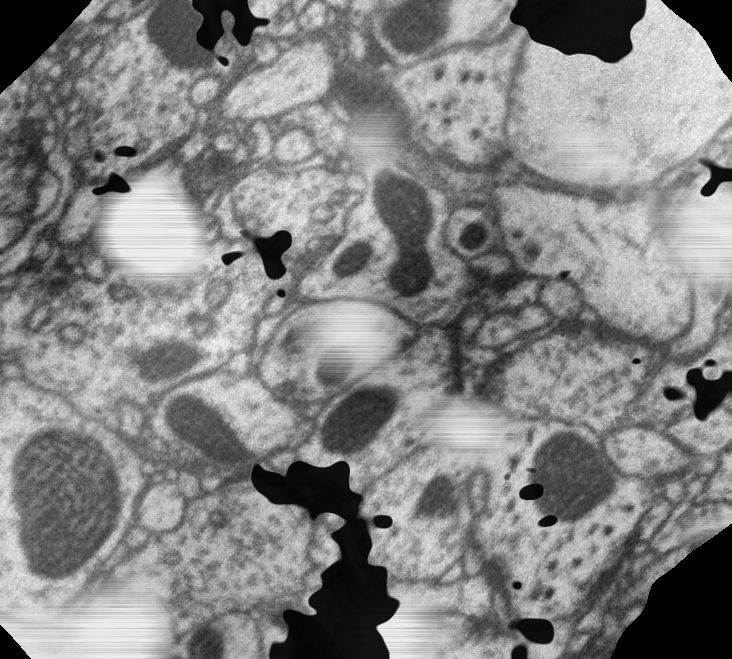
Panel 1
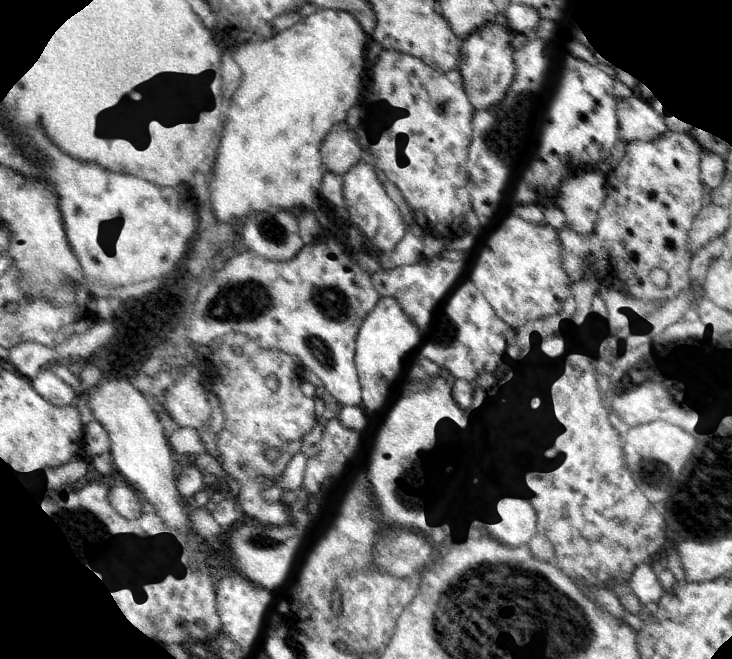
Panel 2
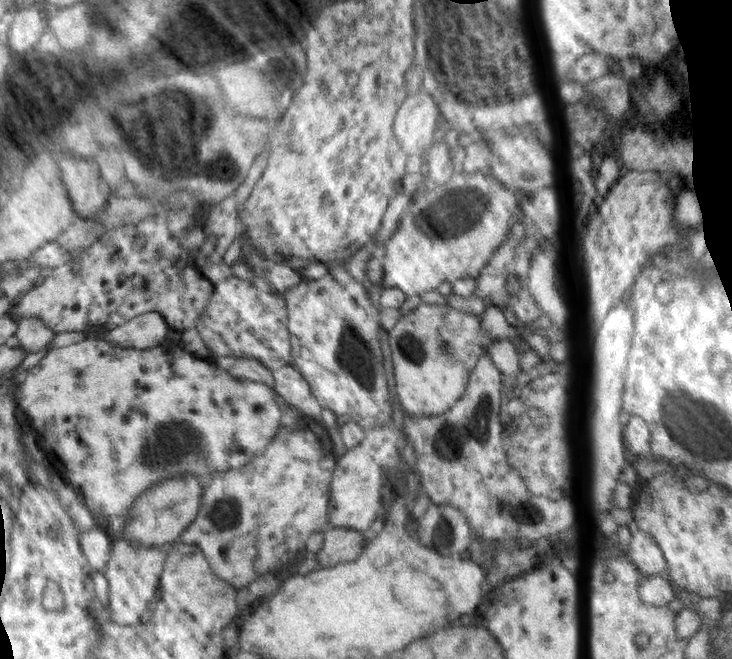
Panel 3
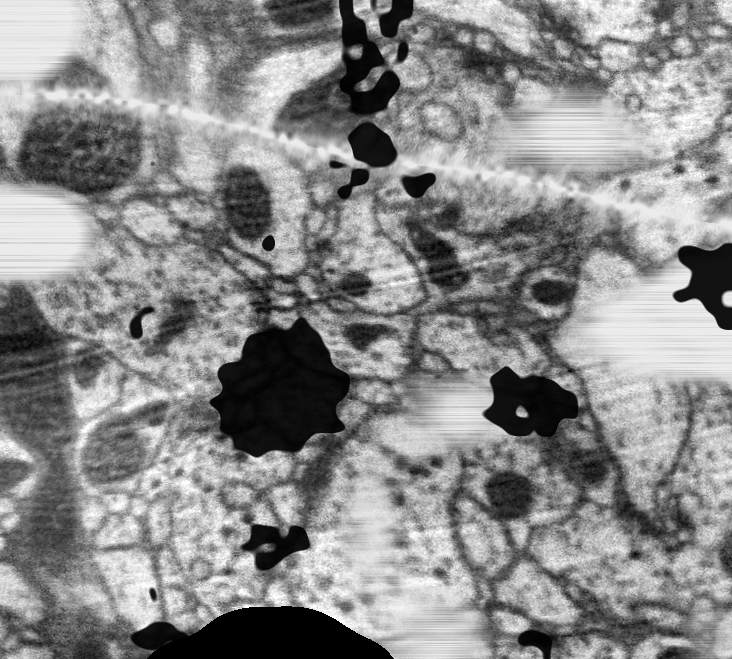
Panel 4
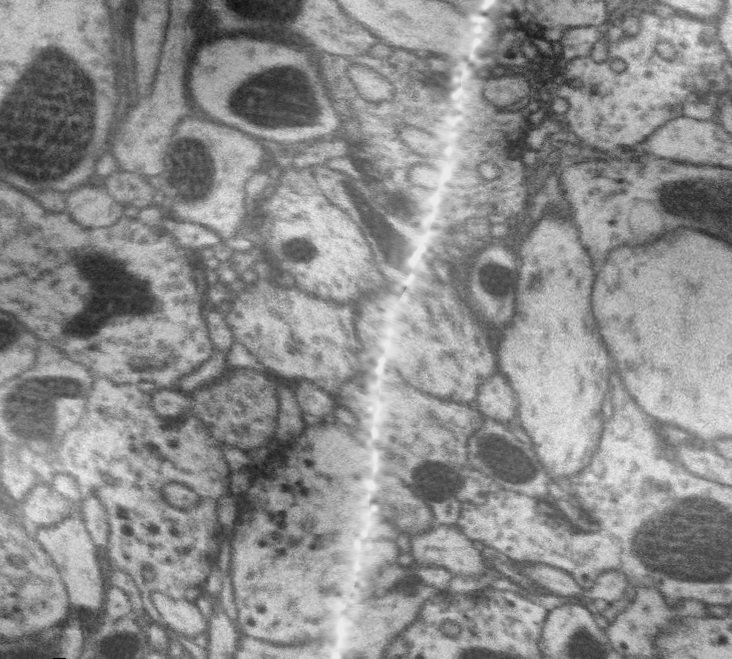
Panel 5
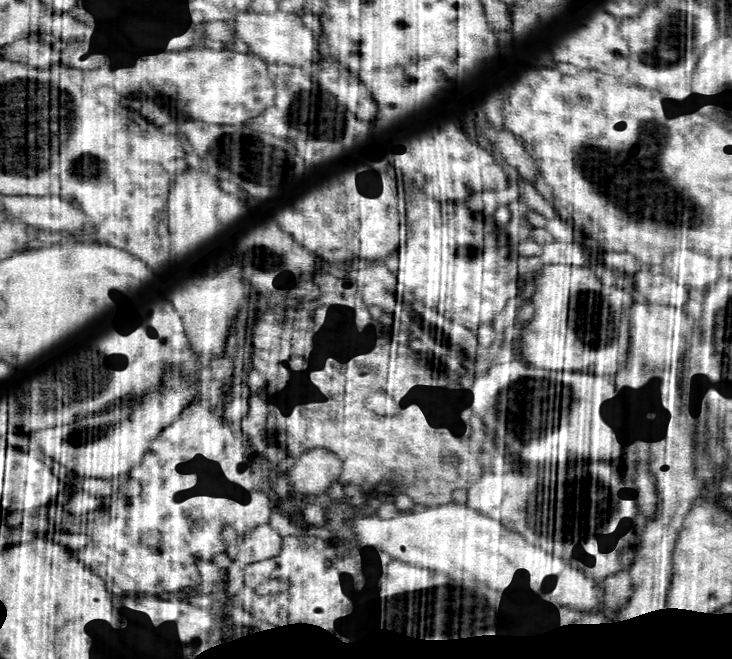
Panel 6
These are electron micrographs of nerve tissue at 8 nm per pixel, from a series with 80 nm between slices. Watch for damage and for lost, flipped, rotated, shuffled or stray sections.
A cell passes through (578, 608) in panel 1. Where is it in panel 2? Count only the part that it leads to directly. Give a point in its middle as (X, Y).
(637, 119)

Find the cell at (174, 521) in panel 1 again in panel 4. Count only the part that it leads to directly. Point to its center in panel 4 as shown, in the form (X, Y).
(148, 222)

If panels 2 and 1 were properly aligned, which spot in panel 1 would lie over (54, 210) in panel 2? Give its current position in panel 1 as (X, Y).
(475, 27)

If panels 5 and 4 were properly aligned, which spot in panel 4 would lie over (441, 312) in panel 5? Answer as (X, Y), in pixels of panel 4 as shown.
(492, 322)

